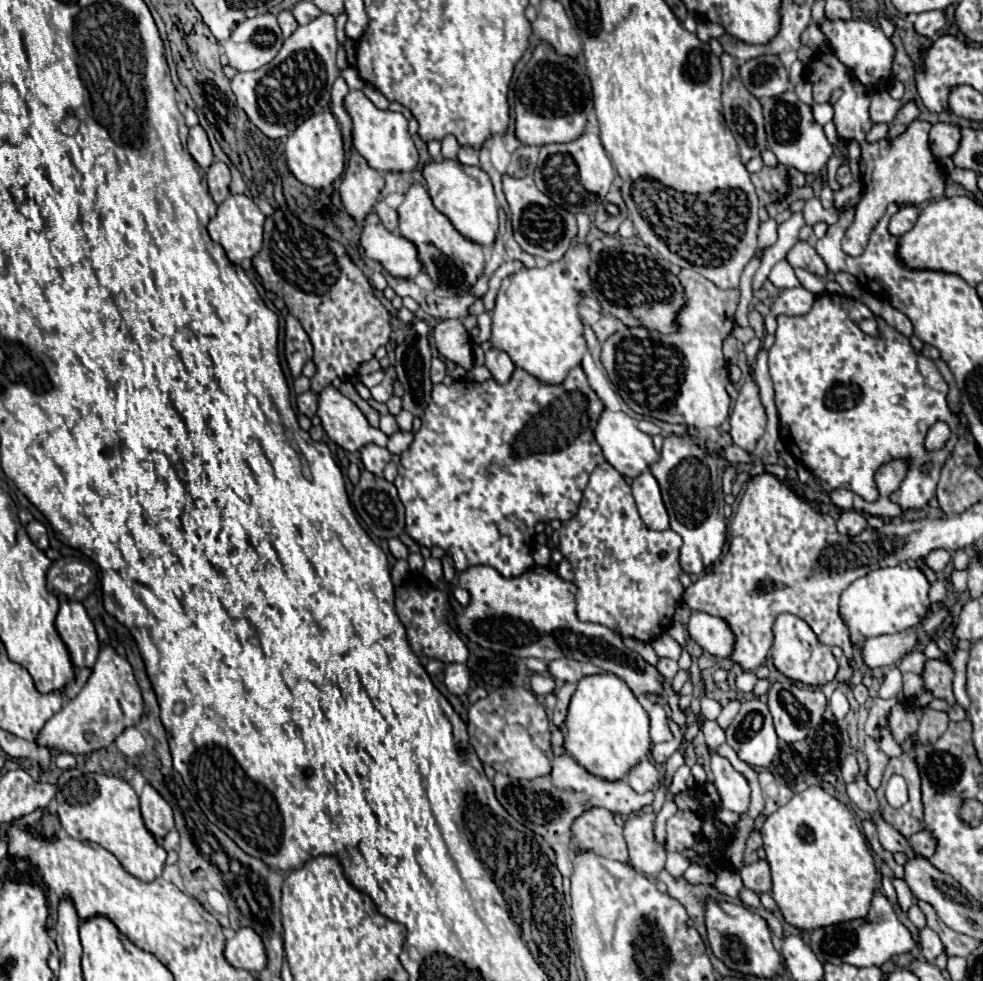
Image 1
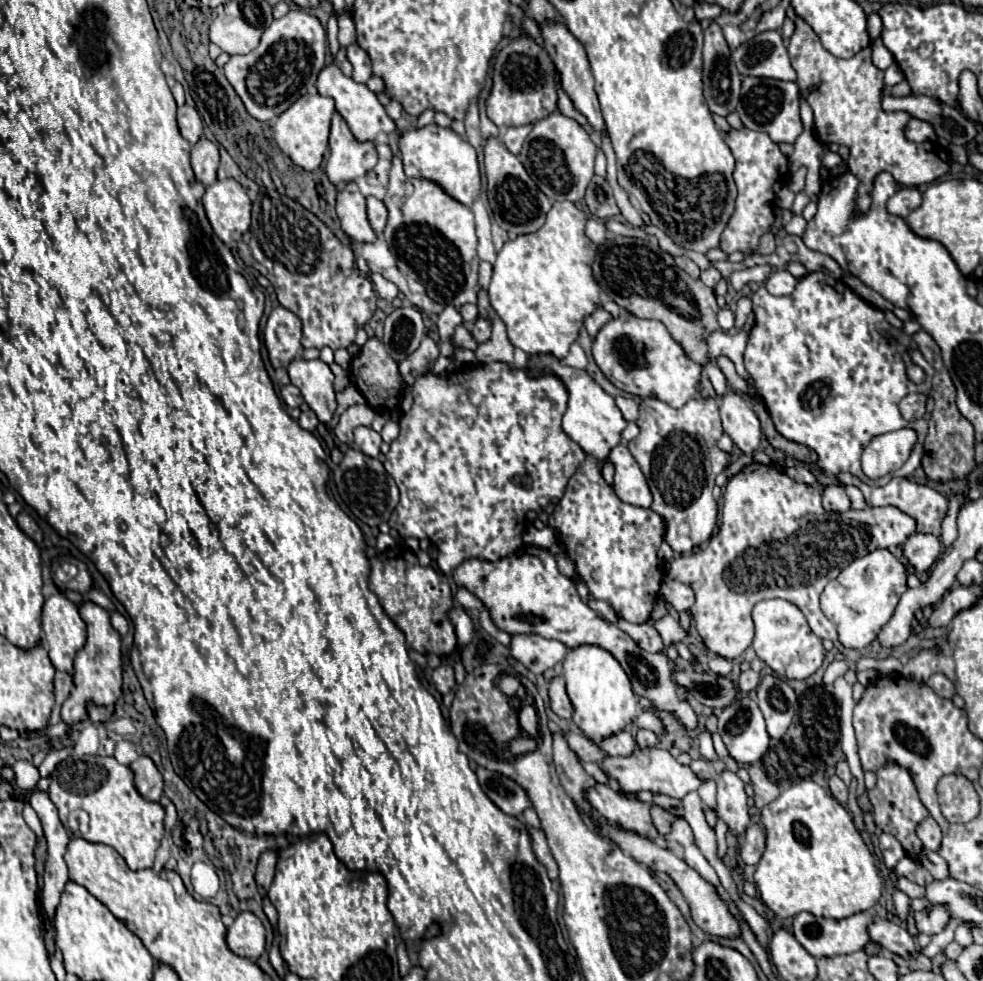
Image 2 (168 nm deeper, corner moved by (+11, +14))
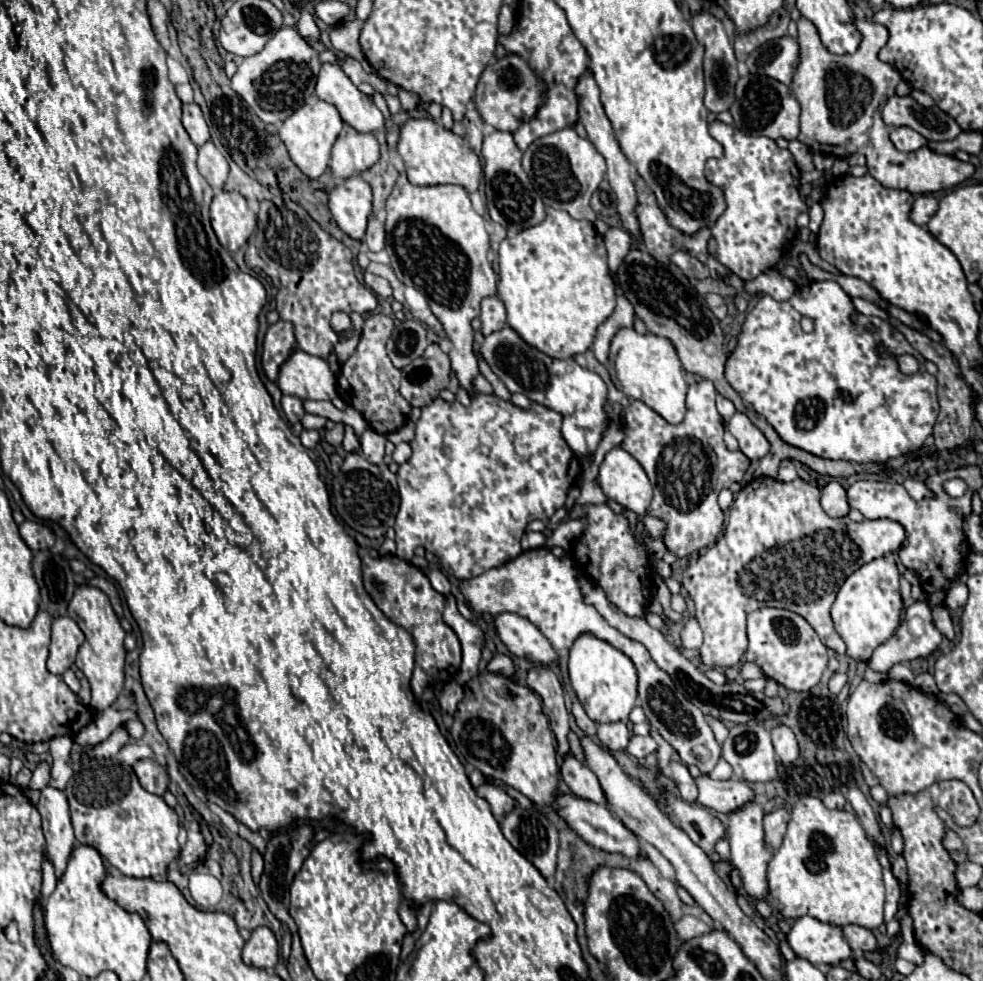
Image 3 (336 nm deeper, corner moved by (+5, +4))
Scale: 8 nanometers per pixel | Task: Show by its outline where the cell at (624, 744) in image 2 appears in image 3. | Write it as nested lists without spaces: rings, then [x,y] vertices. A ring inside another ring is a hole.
[[[606,722],[606,724],[598,724],[598,738],[602,746],[608,748],[610,752],[624,750],[630,740],[630,730],[626,728],[624,722]]]

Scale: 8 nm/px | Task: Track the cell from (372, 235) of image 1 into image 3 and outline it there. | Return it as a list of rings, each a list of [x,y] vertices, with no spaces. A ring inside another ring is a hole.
[[[360,174],[336,184],[328,196],[328,206],[342,232],[356,240],[364,236],[372,212],[372,190]]]

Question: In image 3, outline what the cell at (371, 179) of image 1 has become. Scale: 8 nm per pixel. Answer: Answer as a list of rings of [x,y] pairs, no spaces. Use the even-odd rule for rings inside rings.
[[[344,124],[332,146],[330,170],[336,178],[350,178],[370,168],[370,164],[376,164],[378,156],[380,148],[374,134],[362,134],[352,126]]]

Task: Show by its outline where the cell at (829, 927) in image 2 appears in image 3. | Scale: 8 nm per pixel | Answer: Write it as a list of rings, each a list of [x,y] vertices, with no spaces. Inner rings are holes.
[[[802,916],[794,922],[792,930],[786,934],[786,942],[796,952],[812,964],[836,964],[852,956],[852,948],[842,940],[842,930],[832,924],[824,924],[810,916]]]

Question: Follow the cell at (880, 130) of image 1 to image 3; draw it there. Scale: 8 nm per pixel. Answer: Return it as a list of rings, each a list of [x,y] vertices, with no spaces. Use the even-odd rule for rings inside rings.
[[[910,94],[892,96],[882,108],[882,120],[890,128],[908,126],[922,134],[926,140],[954,140],[962,128],[954,118],[946,116],[938,106],[924,108]]]

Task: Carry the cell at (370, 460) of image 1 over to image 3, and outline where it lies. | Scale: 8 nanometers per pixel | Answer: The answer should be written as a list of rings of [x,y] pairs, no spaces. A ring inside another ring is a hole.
[[[368,428],[360,440],[362,444],[362,452],[366,456],[368,462],[372,464],[382,464],[384,458],[384,444],[386,444],[386,436],[374,432],[372,428]]]

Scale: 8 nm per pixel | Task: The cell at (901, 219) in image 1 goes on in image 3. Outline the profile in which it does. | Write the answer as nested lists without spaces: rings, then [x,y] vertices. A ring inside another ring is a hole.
[[[922,194],[914,200],[914,206],[912,206],[912,212],[910,212],[910,218],[920,224],[920,226],[926,226],[928,220],[934,216],[934,212],[938,210],[938,198],[934,198],[932,194]]]

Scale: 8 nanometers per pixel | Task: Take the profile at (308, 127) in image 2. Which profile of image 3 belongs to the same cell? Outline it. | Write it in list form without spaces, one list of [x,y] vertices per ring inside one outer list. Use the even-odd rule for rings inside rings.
[[[318,100],[314,106],[304,104],[302,108],[298,108],[292,116],[288,116],[280,128],[280,138],[286,144],[290,158],[294,160],[294,164],[312,180],[318,178],[326,168],[328,168],[328,160],[330,160],[330,150],[334,140],[338,138],[338,132],[342,130],[342,118],[338,114],[338,110],[324,102]]]

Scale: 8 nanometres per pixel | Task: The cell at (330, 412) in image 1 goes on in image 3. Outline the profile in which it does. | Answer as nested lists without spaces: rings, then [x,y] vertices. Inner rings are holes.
[[[294,348],[292,354],[282,362],[276,380],[282,394],[298,396],[304,400],[334,400],[336,398],[336,376],[328,362]]]

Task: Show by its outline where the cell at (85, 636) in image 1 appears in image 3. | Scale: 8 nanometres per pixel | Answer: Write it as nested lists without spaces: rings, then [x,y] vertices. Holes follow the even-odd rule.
[[[60,616],[52,622],[52,642],[48,656],[48,670],[52,674],[64,674],[76,660],[76,652],[84,642],[84,634],[68,616]]]

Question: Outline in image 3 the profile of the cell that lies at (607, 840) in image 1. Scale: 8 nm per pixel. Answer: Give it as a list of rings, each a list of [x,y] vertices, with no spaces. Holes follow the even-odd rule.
[[[532,666],[528,670],[526,684],[542,698],[542,710],[548,716],[550,726],[556,734],[558,754],[564,756],[570,750],[570,746],[566,742],[566,734],[570,728],[570,724],[568,724],[570,714],[564,704],[564,690],[560,686],[558,676],[548,666]]]

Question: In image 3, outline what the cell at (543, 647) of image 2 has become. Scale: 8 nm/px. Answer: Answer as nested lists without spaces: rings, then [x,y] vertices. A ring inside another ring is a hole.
[[[500,612],[492,614],[490,624],[514,656],[526,656],[534,664],[550,664],[556,658],[550,642],[530,620],[512,612]]]

